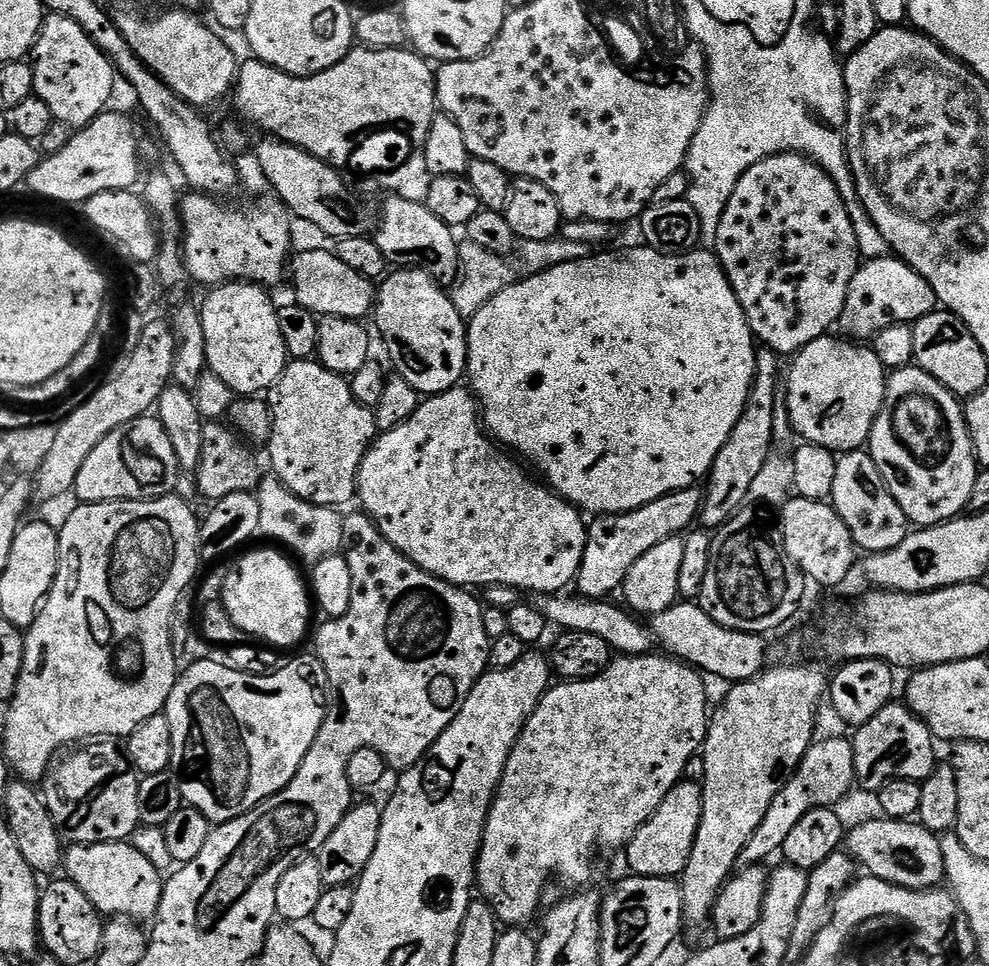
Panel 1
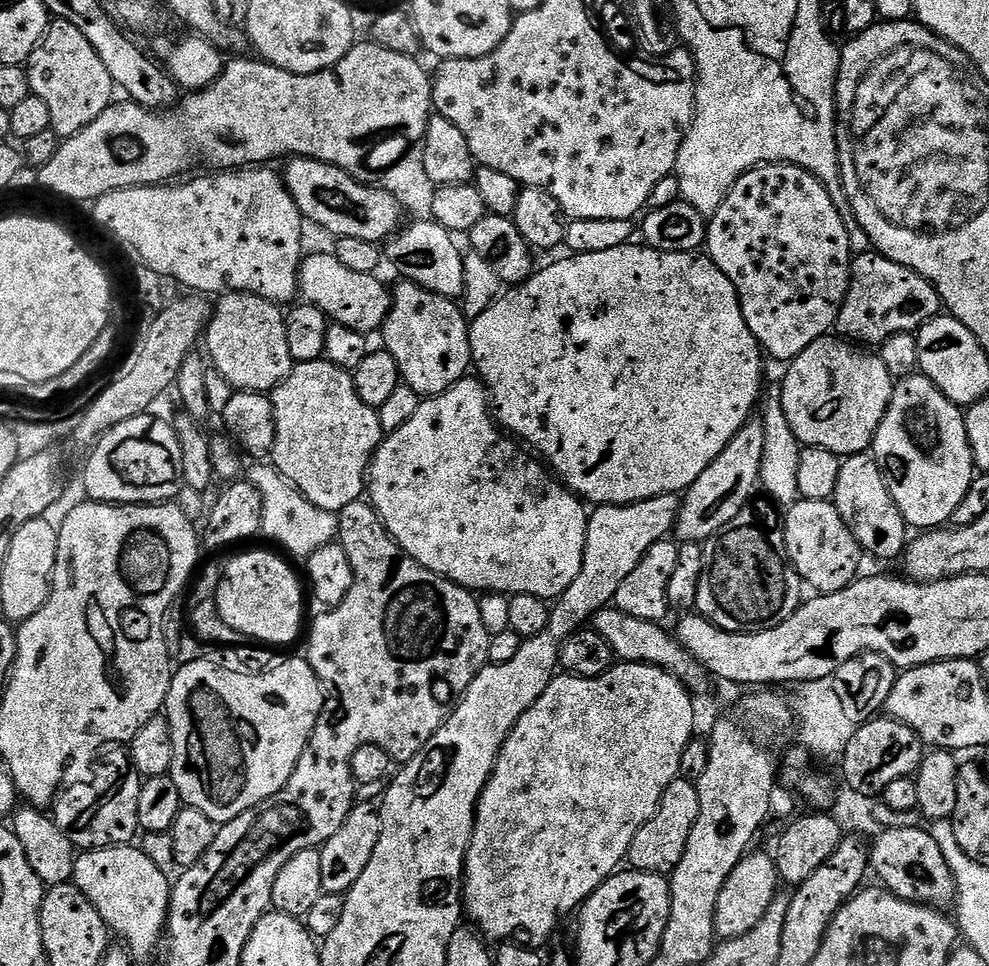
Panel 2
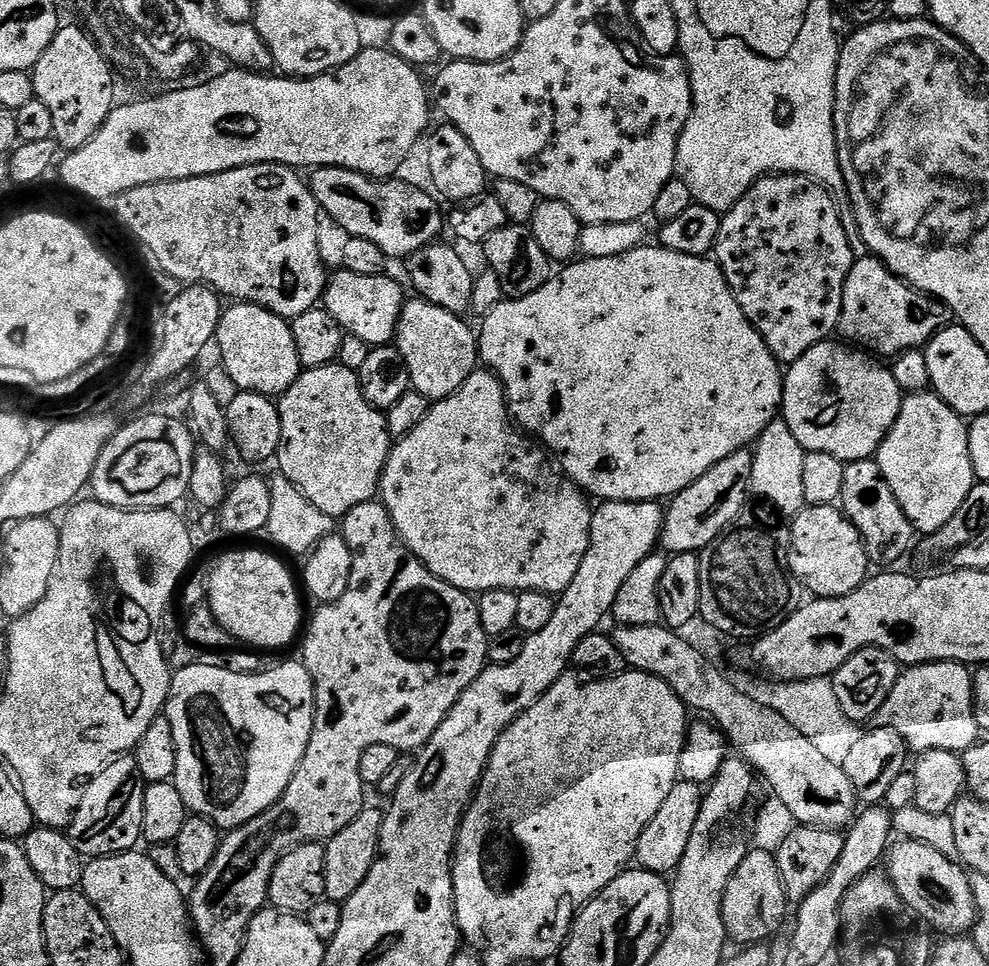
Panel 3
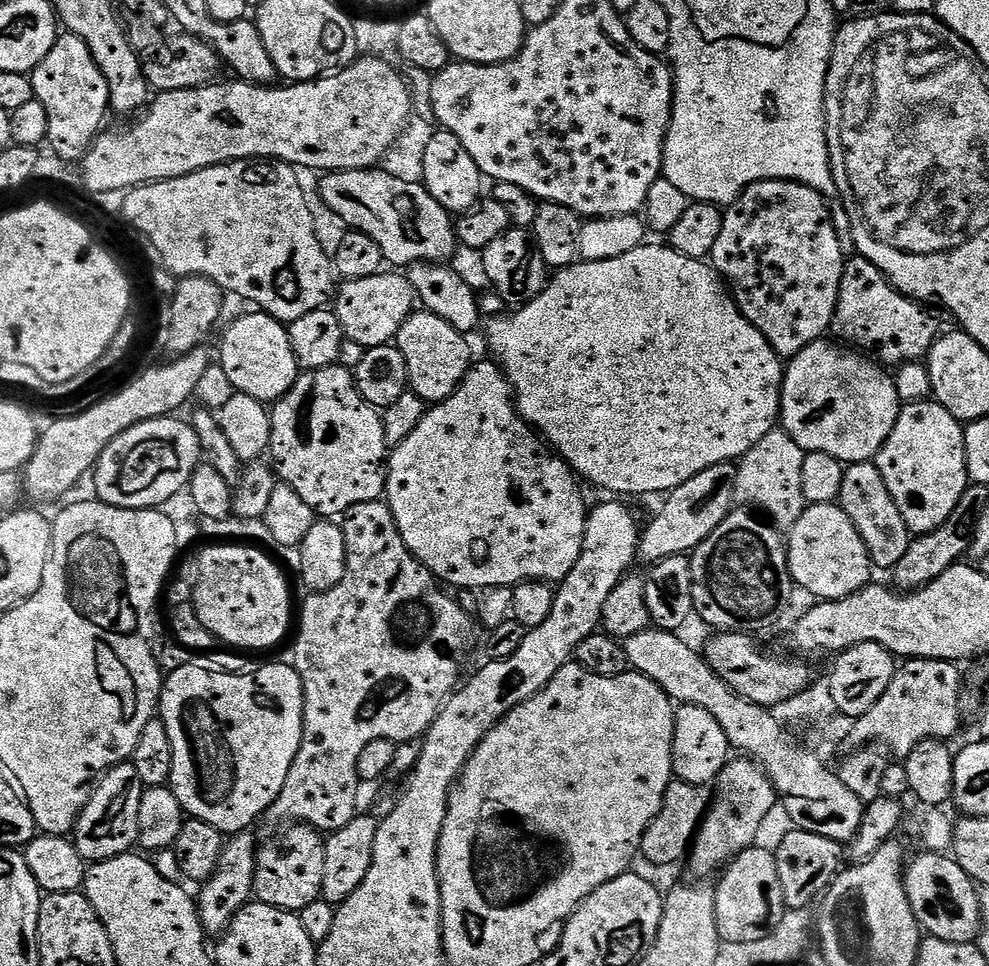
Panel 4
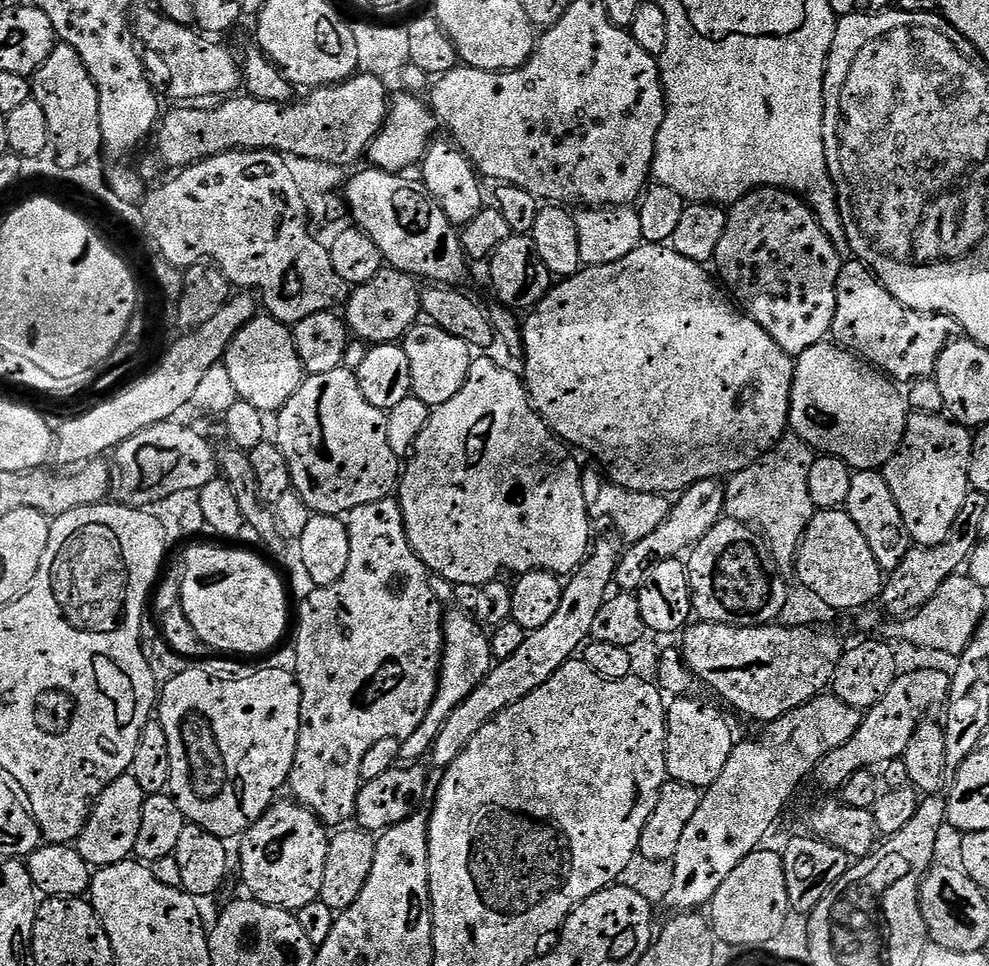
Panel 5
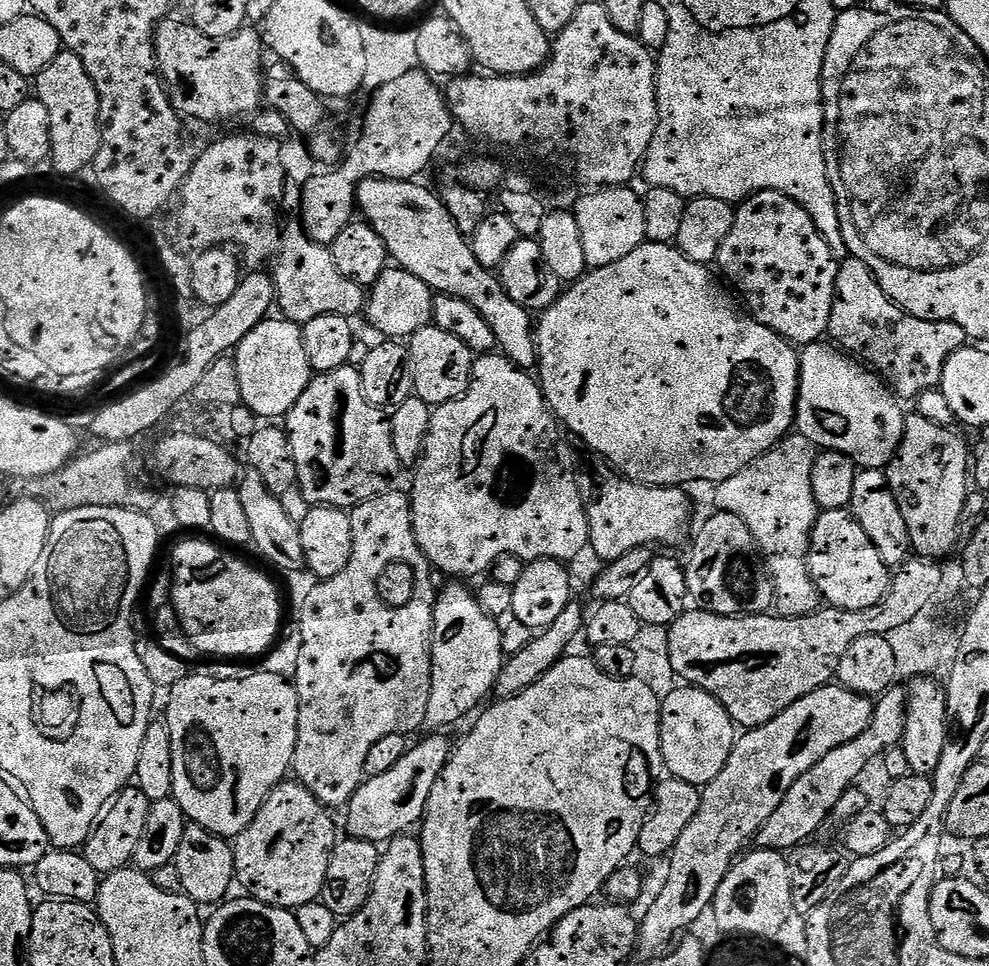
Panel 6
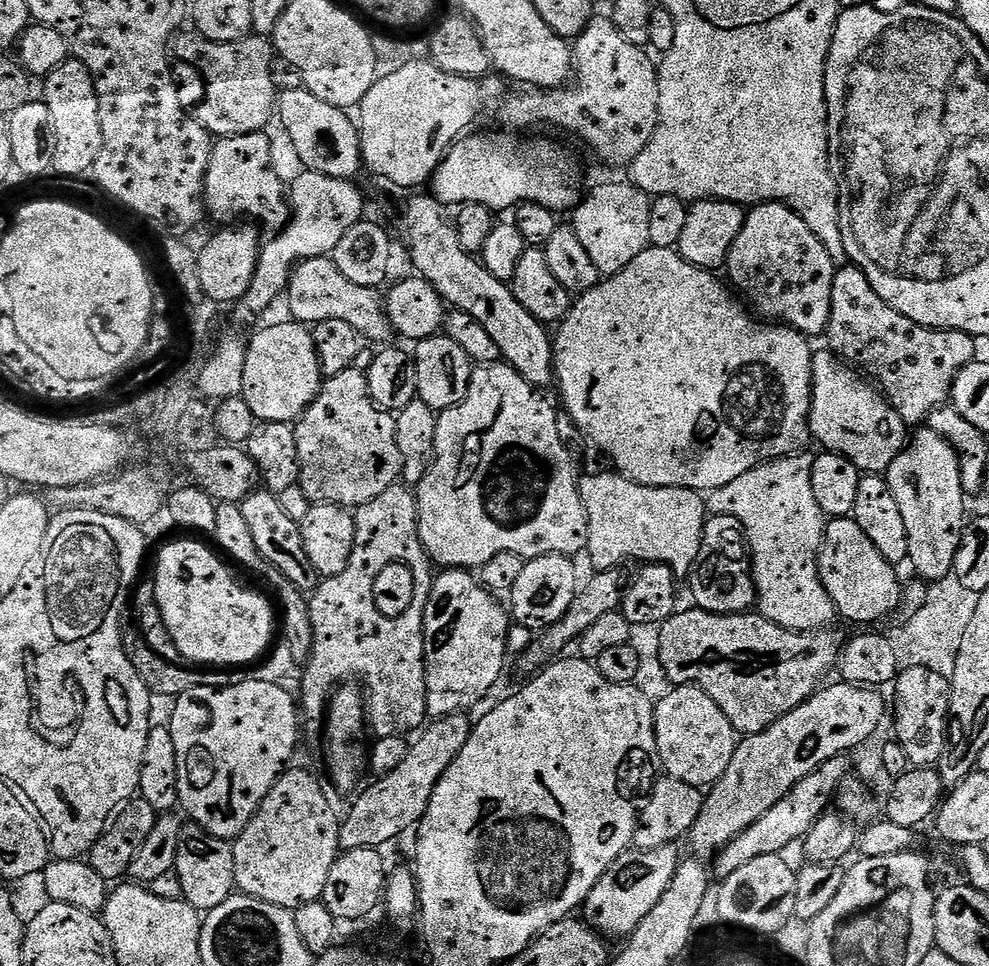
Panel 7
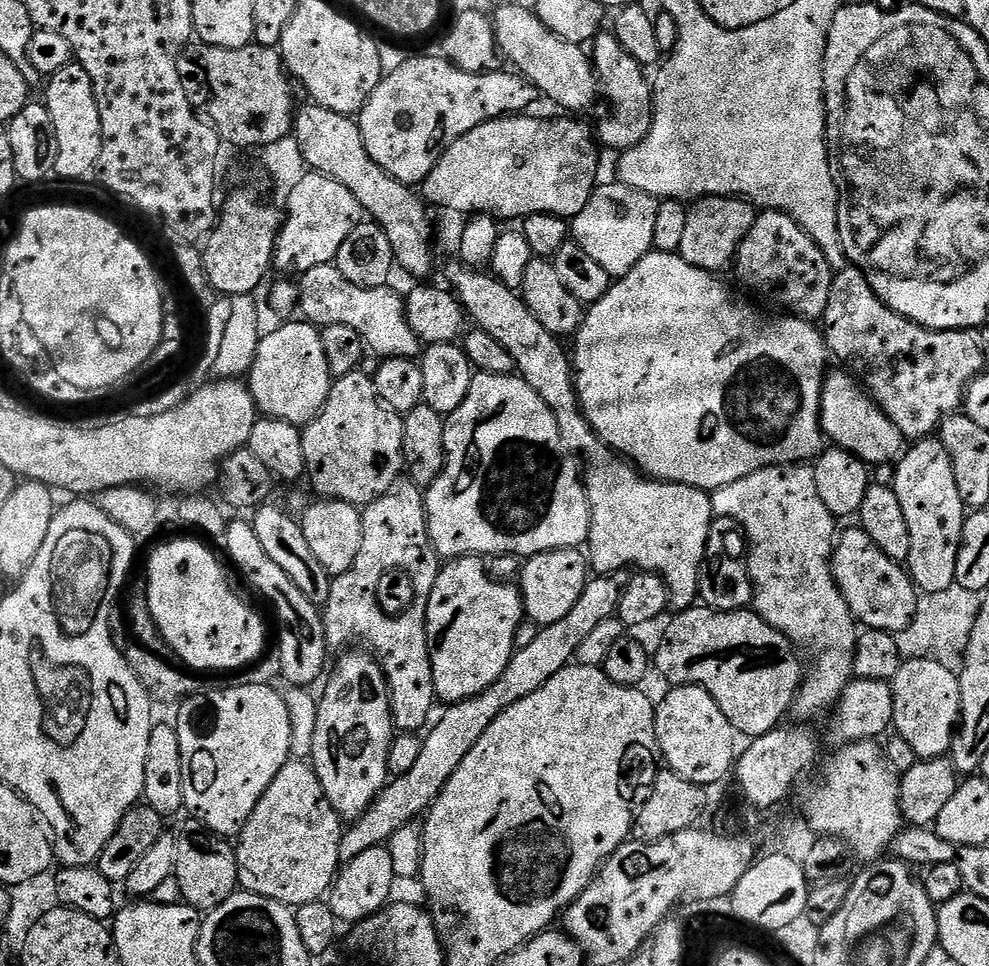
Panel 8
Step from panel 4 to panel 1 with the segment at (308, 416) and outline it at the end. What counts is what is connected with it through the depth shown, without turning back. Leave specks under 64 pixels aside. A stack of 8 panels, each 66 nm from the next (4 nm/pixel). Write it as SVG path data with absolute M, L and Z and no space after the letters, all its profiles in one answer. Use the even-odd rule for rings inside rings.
M315 359L292 360L284 375L272 385L266 403L272 409L272 437L266 451L272 459L271 471L298 498L320 507L339 509L340 504L353 503L356 479L362 458L376 441L376 413L354 398L352 385L345 377L326 370Z

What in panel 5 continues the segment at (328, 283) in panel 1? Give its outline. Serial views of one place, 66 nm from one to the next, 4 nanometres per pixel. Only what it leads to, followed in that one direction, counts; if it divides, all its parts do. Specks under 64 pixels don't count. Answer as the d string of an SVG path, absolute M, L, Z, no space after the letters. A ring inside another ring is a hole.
M395 270L382 271L370 282L359 285L346 302L346 323L351 335L355 339L357 336L360 340L368 340L369 345L403 341L422 316L419 286L417 277Z

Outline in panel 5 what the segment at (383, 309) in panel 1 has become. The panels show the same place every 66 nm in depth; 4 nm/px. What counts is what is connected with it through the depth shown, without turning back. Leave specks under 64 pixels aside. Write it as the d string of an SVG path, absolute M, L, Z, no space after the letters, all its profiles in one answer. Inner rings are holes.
M420 322L409 330L402 343L406 358L410 358L412 395L426 402L429 410L450 402L450 398L454 398L454 394L462 390L474 359L473 349L469 348L466 342L462 342L462 338L446 334L446 330L434 323Z

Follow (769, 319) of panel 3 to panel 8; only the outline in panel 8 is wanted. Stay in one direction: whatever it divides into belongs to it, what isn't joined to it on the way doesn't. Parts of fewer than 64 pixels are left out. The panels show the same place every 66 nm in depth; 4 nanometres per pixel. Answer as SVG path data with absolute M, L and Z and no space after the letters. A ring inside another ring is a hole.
M764 210L757 215L750 234L746 234L736 252L735 268L737 278L746 287L777 300L784 307L781 309L791 315L816 322L823 317L826 302L830 302L834 270L830 262L826 262L826 254L822 254L814 238L784 212Z

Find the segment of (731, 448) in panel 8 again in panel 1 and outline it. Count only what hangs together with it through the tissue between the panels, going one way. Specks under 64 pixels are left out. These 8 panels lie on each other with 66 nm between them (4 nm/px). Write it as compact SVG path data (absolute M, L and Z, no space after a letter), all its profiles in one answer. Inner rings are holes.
M647 246L639 247L628 248L625 252L600 250L597 256L596 253L589 254L581 260L566 262L545 272L517 279L515 284L490 298L488 304L483 304L466 324L466 380L478 401L483 427L505 449L513 453L521 452L516 454L541 472L539 475L547 481L552 491L563 496L584 514L596 512L592 514L617 516L619 512L633 512L666 494L699 485L712 471L712 463L718 458L722 446L726 446L730 430L734 430L734 422L742 418L750 386L756 377L758 341L752 335L728 275L715 255L711 251L693 250L683 252L680 256L667 256Z

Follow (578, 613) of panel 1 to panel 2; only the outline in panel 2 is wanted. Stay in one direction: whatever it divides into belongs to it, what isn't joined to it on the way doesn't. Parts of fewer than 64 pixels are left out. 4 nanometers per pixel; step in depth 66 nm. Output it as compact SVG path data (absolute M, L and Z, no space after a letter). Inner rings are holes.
M609 606L602 609L601 612L597 612L590 621L591 631L606 638L606 642L610 642L617 661L626 664L658 666L662 670L674 674L674 678L683 682L689 692L693 694L707 693L710 688L710 686L708 687L708 683L710 683L708 672L694 658L694 654L690 654L690 650L686 650L686 646L682 646L682 642L676 639L669 629L667 632L664 627L663 623L654 620L634 618L630 614L618 610L615 606Z

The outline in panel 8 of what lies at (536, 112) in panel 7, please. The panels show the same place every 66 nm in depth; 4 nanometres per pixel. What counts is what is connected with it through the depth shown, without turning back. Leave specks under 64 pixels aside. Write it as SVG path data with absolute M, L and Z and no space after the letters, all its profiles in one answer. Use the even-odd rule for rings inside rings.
M601 34L596 37L590 48L590 59L596 69L598 88L608 99L612 113L608 120L600 125L595 125L594 132L599 143L608 148L616 148L617 153L622 153L627 148L638 146L642 138L648 136L652 128L652 90L653 85L644 77L645 69L618 42L614 34Z

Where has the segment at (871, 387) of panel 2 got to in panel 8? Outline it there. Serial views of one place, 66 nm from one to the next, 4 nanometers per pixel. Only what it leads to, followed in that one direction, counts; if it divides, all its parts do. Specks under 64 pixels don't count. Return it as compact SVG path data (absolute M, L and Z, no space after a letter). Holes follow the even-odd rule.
M829 371L824 378L820 395L820 426L825 437L835 447L846 449L869 466L891 465L905 447L904 435L894 422L890 422L890 418L886 418L884 411L858 383L857 377L844 372Z

